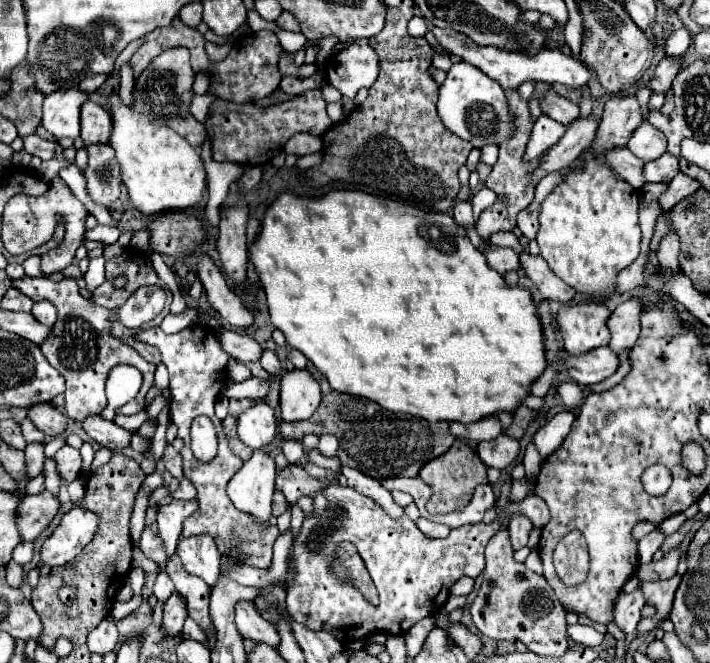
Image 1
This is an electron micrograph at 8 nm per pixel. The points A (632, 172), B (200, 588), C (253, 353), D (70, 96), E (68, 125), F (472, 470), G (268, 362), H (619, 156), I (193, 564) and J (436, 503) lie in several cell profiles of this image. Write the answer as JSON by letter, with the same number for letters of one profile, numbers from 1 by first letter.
{"A":1,"B":2,"C":3,"D":4,"E":4,"F":5,"G":6,"H":1,"I":7,"J":5}

